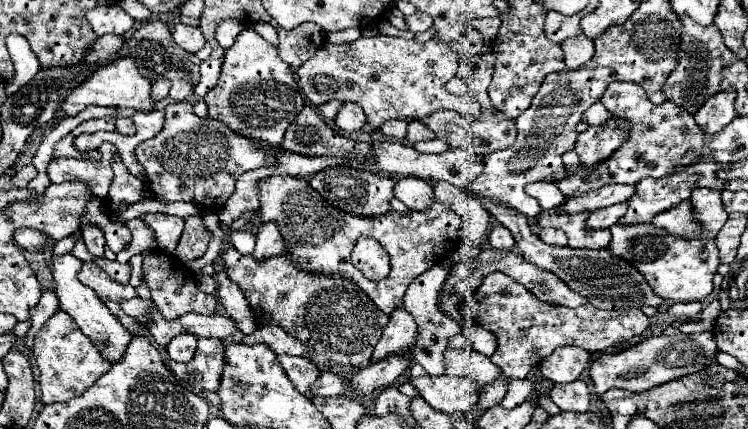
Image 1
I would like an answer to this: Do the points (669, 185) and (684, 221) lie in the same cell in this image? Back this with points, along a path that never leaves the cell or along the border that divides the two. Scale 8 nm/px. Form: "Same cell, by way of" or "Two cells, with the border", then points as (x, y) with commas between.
Two cells, with the border (652, 223), (656, 214), (667, 212), (676, 204), (690, 199)

